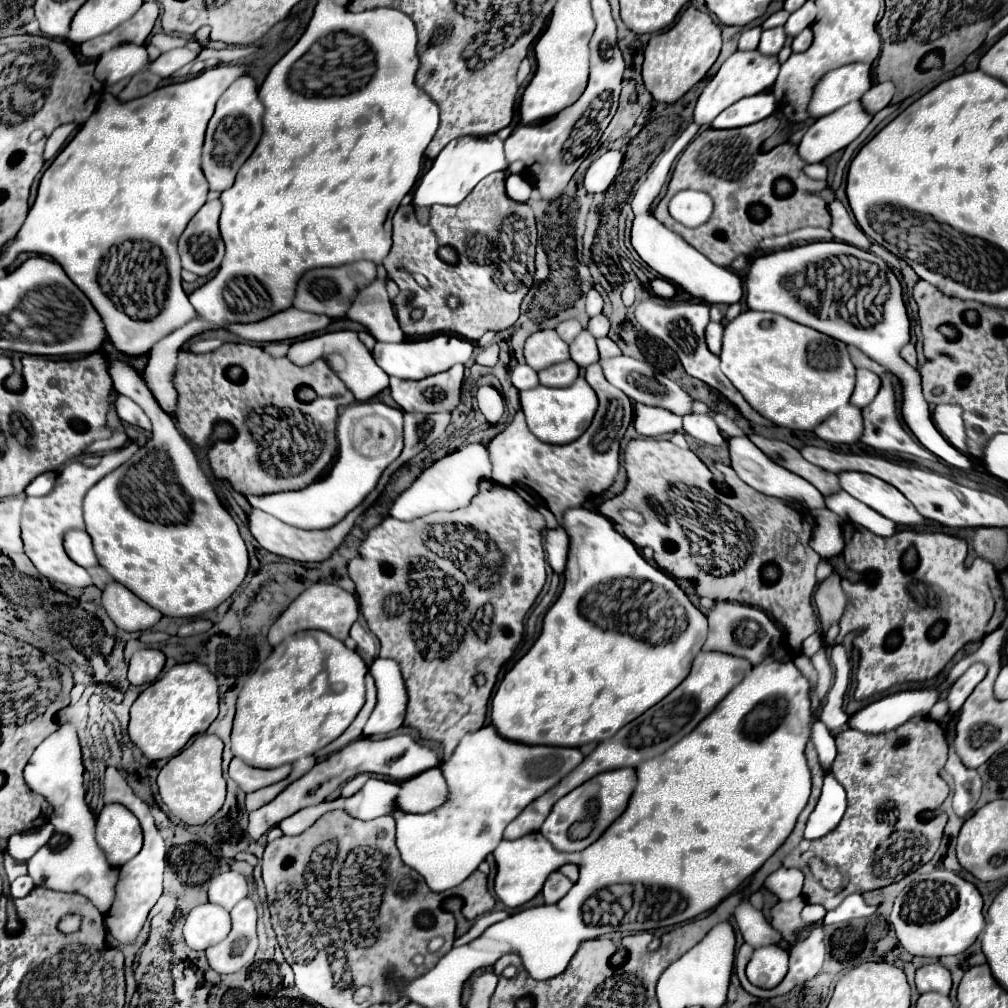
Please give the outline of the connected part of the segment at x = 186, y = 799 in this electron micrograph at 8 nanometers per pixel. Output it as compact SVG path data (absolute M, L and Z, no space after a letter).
M199 734L189 746L173 756L159 772L157 786L169 812L179 816L185 824L205 824L225 802L225 778L221 776L223 742L219 736Z

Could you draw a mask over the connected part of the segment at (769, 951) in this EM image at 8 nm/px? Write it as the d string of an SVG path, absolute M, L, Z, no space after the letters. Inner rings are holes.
M763 946L755 948L747 964L747 978L753 986L775 988L787 974L787 948L785 946Z

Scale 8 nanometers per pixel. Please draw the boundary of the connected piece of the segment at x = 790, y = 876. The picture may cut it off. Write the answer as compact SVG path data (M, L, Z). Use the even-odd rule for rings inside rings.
M779 868L765 880L765 888L779 900L793 900L801 894L803 874L797 868Z

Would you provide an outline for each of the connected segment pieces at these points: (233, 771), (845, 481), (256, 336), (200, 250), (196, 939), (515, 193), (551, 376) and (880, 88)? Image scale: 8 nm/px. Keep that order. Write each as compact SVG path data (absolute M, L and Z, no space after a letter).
M233 758L229 764L229 776L239 784L239 788L243 792L255 792L259 788L277 784L277 782L285 780L289 774L291 774L291 764L285 764L285 766L279 766L273 770L253 768L239 758Z
M843 472L839 474L841 488L849 492L853 498L861 500L875 512L891 518L899 526L907 528L923 528L925 518L915 510L915 506L891 484L875 478L871 474L859 472Z
M289 308L255 324L231 324L227 326L227 330L235 332L245 340L277 342L277 340L293 340L305 334L321 332L327 328L327 324L329 324L327 316Z
M219 200L205 202L179 238L181 264L185 270L197 276L215 272L225 256L225 244L219 234L219 214Z
M211 902L195 906L185 918L185 942L191 950L207 950L219 944L231 930L229 912Z
M511 174L507 178L507 194L515 202L527 202L531 196L531 186L519 174Z
M567 360L567 362L561 362L561 364L555 364L555 366L549 366L545 370L539 372L539 382L543 386L557 386L557 388L567 388L575 382L577 378L577 364L573 360Z
M879 82L861 98L863 108L869 114L877 114L879 110L883 110L891 102L893 94L895 94L895 84L893 82Z

